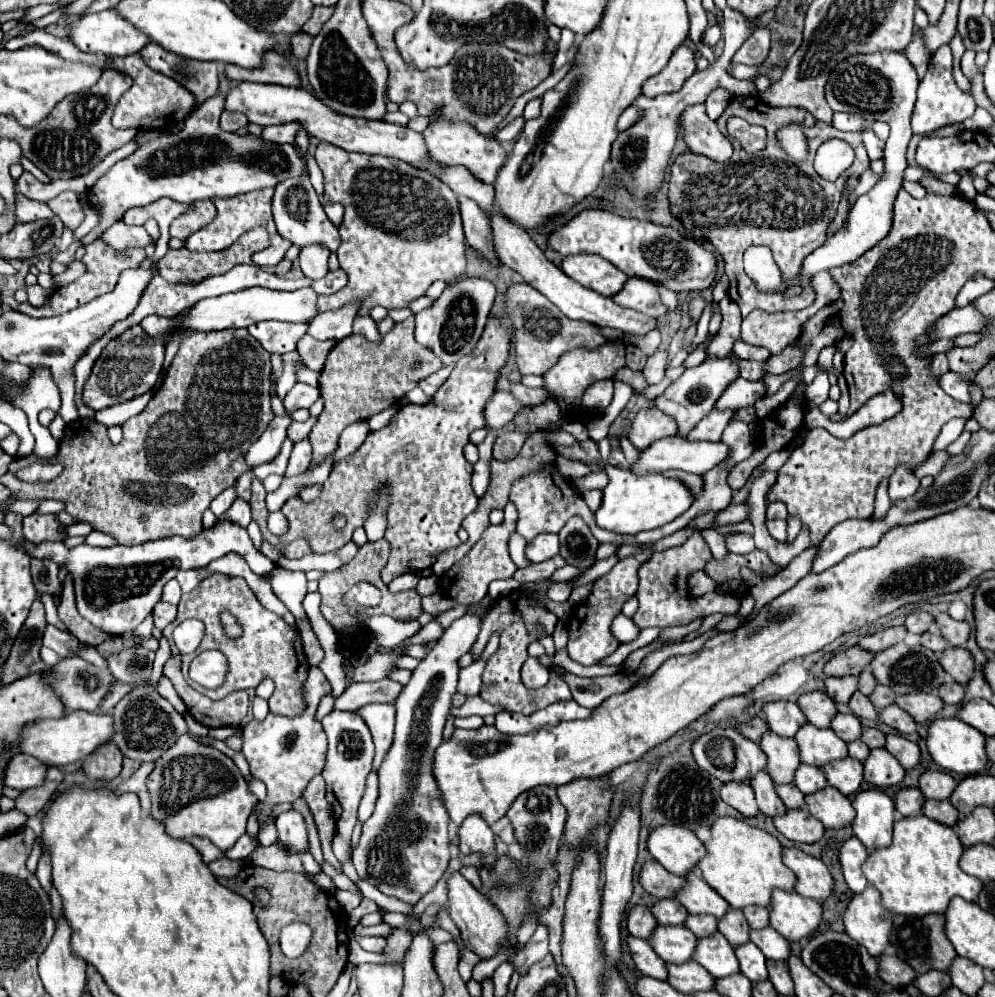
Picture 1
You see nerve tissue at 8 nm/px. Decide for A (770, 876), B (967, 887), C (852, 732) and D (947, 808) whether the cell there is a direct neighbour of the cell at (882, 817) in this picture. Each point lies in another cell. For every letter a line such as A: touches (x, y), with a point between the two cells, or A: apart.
A: apart
B: touches (891, 837)
C: apart
D: apart

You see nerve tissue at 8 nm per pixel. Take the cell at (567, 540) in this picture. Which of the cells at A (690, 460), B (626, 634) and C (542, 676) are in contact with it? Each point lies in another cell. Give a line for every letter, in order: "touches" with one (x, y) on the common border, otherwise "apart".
A: apart
B: apart
C: apart

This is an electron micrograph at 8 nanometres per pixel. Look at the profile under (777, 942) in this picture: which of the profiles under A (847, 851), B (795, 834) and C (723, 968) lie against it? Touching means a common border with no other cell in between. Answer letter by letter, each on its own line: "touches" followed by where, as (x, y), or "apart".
A: apart
B: apart
C: apart

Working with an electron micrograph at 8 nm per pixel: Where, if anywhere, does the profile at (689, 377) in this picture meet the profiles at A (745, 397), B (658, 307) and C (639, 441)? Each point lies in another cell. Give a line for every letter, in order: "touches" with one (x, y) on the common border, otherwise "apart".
A: touches (725, 389)
B: apart
C: touches (668, 415)

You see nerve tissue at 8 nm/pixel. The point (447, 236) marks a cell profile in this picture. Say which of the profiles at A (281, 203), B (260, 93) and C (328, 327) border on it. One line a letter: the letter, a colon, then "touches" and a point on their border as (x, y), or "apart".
A: touches (339, 238)
B: touches (368, 153)
C: touches (342, 306)

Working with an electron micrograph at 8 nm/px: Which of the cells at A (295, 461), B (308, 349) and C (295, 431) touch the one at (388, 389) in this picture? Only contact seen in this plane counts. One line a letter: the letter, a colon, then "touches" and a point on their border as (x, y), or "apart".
A: touches (311, 452)
B: touches (327, 355)
C: touches (312, 427)

